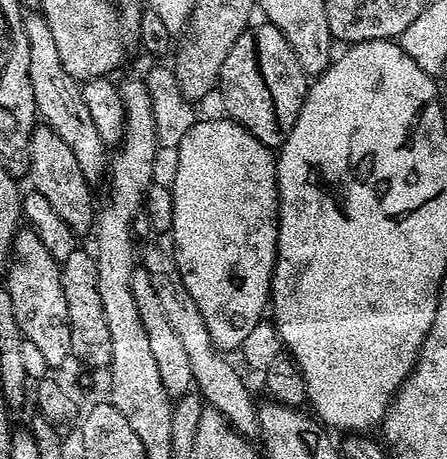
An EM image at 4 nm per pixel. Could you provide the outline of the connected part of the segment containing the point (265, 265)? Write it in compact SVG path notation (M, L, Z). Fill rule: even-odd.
M228 118L221 120L198 119L196 124L187 130L187 138L175 150L177 169L173 172L171 187L175 202L175 218L173 219L173 248L171 255L177 261L179 274L183 278L183 286L187 286L187 294L195 298L195 306L199 306L199 314L203 314L203 322L207 322L207 334L211 334L211 342L222 352L229 354L240 349L243 338L255 330L255 326L266 315L271 304L271 285L273 282L273 267L277 261L277 161L274 149L267 147L259 138L255 138L241 124Z

